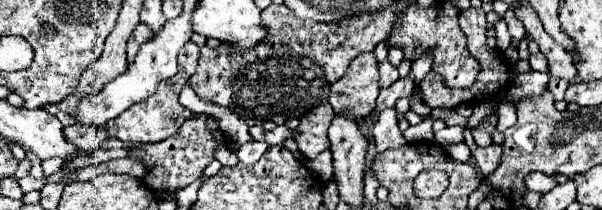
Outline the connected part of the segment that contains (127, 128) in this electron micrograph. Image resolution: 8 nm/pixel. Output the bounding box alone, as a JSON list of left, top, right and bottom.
[106,42,200,144]

